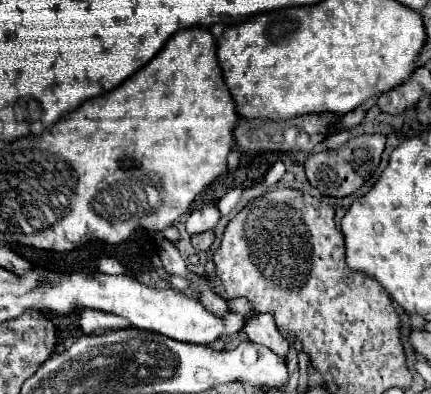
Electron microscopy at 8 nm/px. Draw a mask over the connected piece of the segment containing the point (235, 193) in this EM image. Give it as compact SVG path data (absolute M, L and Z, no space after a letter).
M231 188L231 190L219 200L217 208L221 210L221 216L227 216L227 214L235 208L235 204L237 204L239 198L241 198L241 194L243 194L243 188Z

